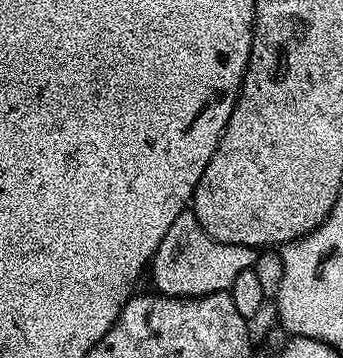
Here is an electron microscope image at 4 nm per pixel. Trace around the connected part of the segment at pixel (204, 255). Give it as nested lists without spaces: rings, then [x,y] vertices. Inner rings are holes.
[[[188,208],[173,220],[165,239],[158,245],[149,267],[149,274],[153,276],[154,289],[158,293],[171,297],[203,297],[230,291],[237,276],[254,267],[258,255],[256,247],[227,245],[213,240],[201,228],[195,212]]]

